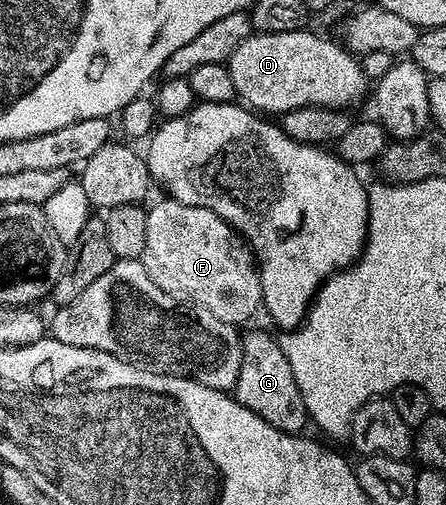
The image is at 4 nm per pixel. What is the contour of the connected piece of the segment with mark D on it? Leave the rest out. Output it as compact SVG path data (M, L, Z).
M311 28L293 32L277 32L276 34L252 32L249 40L245 40L245 44L241 44L241 48L237 48L237 52L233 52L233 56L225 65L227 71L231 73L236 95L250 109L262 112L264 115L288 114L293 108L305 108L306 106L352 108L351 106L357 105L366 94L368 97L369 80L363 71L362 61L346 46L338 41L335 42L314 34Z

